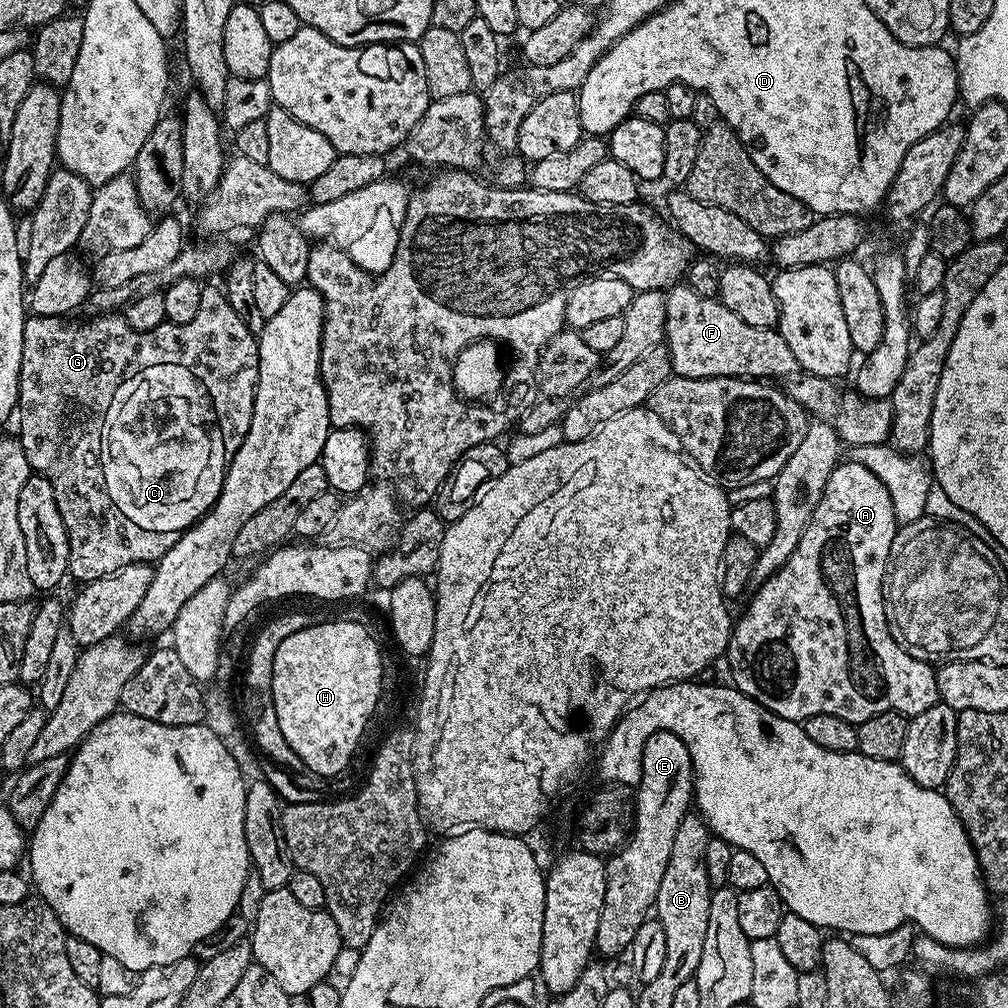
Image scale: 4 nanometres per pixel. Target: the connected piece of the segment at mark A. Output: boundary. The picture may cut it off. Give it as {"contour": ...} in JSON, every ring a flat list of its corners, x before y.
{"contour":[[855,458,845,459,836,465,830,474,822,498,814,510,798,546,790,558,777,570,774,575,759,585,756,593,751,593,752,601,748,609,732,625,732,637,728,639,726,653,726,668,733,672,736,689,750,698,754,698,766,710,778,714,787,720,802,722,814,714,834,714,834,718,846,718,846,722,858,725,866,722,866,718,874,718,874,714,901,712,903,716,914,717,922,714,922,710,930,710,940,700,940,691,936,681,936,668,929,661,919,660,910,655,896,641,888,623,888,615,884,609,886,599,886,573,892,559,892,543,896,537,898,521,894,502,890,498,890,490,880,481,878,474,870,471,865,464,860,464]]}

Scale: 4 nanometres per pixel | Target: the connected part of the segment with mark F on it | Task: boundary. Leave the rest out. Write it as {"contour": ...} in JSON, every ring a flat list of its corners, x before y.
{"contour":[[673,287,671,289,673,292,669,291,666,296,668,302,668,321,664,326,666,351,672,358,672,370,675,375,686,378,739,376,741,378,771,378,776,381,782,379,783,376,795,377,801,371,798,358,794,356,790,346,786,346,786,338,782,338,779,330,762,326,746,326,746,322,742,322,738,314,725,308,719,299,700,296,692,287,683,287]]}

